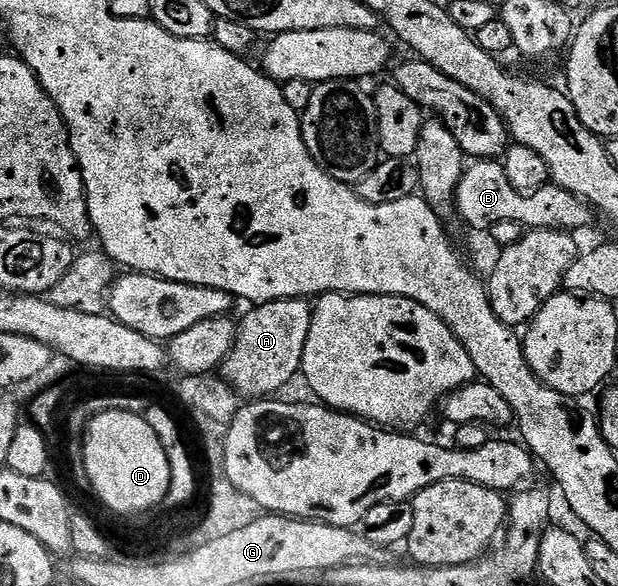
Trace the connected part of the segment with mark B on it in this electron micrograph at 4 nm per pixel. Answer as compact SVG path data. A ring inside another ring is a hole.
M476 161L465 170L456 190L454 211L474 231L487 231L498 221L518 221L518 225L525 229L580 233L583 227L591 225L594 216L593 208L583 199L555 185L543 187L529 195L518 193L518 189L510 185L510 177L506 177L506 169L500 161Z

